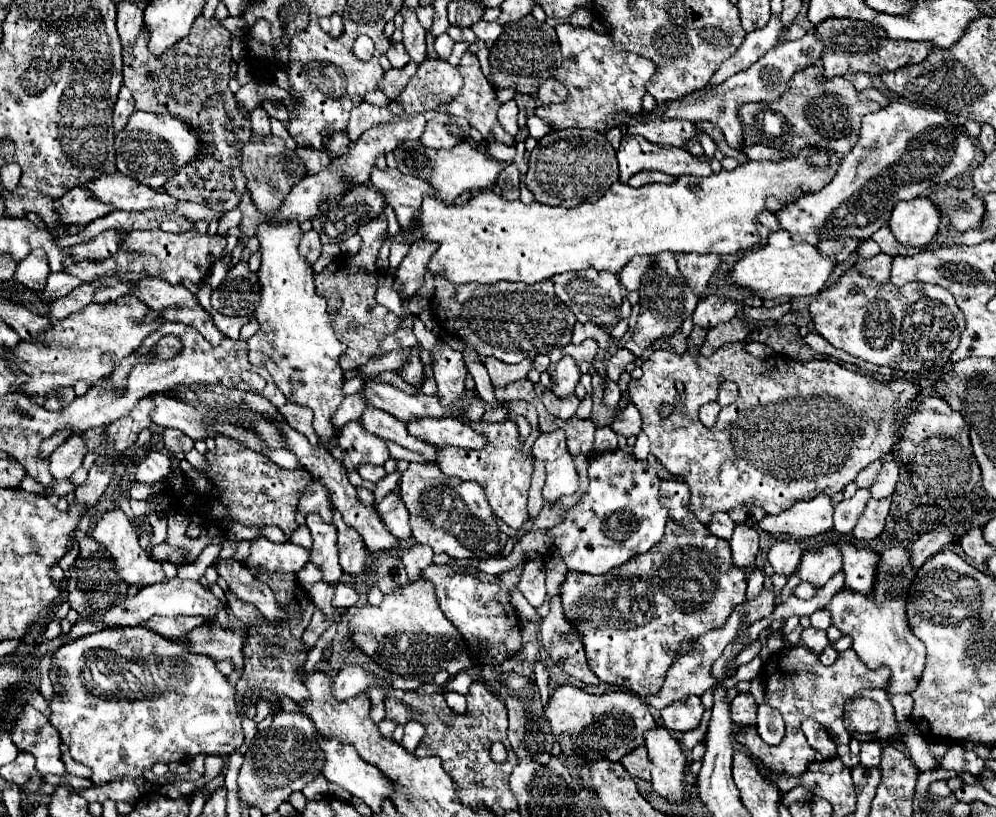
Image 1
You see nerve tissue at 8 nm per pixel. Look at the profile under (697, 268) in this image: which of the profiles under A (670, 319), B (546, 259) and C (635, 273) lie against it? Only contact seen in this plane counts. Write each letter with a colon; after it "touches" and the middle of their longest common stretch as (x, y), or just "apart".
A: touches (685, 278)
B: touches (699, 253)
C: apart

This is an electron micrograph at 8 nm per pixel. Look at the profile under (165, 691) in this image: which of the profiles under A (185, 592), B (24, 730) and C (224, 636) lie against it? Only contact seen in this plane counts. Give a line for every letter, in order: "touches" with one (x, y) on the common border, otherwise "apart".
A: touches (126, 626)
B: touches (55, 728)
C: touches (196, 652)

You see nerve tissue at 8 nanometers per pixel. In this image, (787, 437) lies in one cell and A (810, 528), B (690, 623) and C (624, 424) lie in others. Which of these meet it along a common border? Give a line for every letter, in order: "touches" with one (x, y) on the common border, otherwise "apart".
A: touches (797, 501)
B: touches (699, 519)
C: touches (639, 412)

